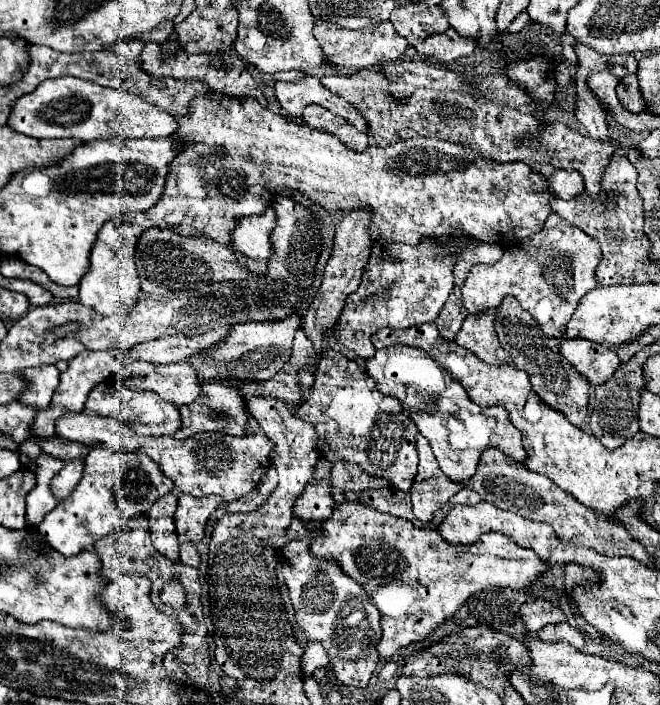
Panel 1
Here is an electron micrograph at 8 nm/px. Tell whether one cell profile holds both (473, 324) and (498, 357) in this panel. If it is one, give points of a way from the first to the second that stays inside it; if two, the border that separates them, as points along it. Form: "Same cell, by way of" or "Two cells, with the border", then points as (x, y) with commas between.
Same cell, by way of (487, 340)

